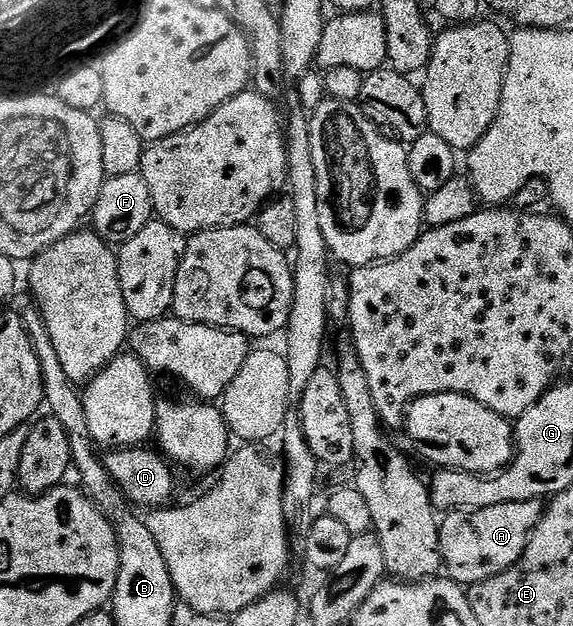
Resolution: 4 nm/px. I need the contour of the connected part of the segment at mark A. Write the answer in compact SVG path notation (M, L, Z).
M514 501L513 503L497 503L497 507L448 512L442 518L439 527L439 542L446 576L459 585L470 587L493 579L493 575L501 575L501 571L509 571L509 567L513 567L517 559L521 559L529 543L529 535L533 527L537 527L539 516L543 514L543 511L544 506L538 501Z

